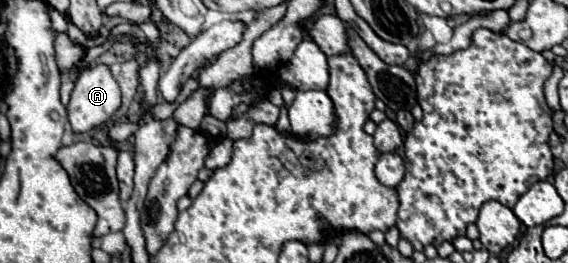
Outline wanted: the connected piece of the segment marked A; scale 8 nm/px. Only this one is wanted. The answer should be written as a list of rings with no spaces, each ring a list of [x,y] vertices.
[[[106,64],[86,68],[72,90],[68,118],[74,132],[102,126],[120,108],[120,88]]]

